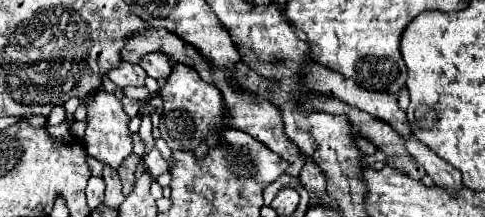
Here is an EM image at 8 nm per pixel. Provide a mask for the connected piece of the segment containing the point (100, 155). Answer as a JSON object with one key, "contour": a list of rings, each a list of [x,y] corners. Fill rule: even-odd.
{"contour":[[[95,90],[87,98],[81,98],[83,104],[87,104],[87,130],[85,130],[85,148],[87,154],[99,160],[101,164],[111,166],[117,170],[121,162],[133,152],[133,142],[131,142],[131,132],[127,130],[129,126],[129,116],[123,112],[121,102],[115,98],[115,94],[109,94],[105,90]]]}

